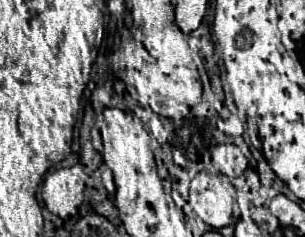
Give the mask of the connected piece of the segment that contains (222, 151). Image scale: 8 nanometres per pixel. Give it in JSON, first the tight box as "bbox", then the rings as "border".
{"bbox":[212,143,248,177],"border":[[[218,143],[212,149],[212,161],[216,169],[228,177],[238,177],[248,167],[248,159],[234,143]]]}

